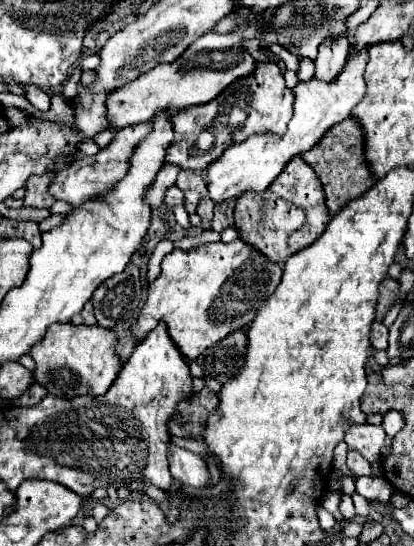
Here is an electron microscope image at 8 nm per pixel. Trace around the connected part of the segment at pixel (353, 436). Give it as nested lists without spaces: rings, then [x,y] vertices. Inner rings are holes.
[[[353,425],[345,431],[345,443],[365,459],[377,461],[381,459],[381,449],[385,445],[385,431],[381,425]]]

